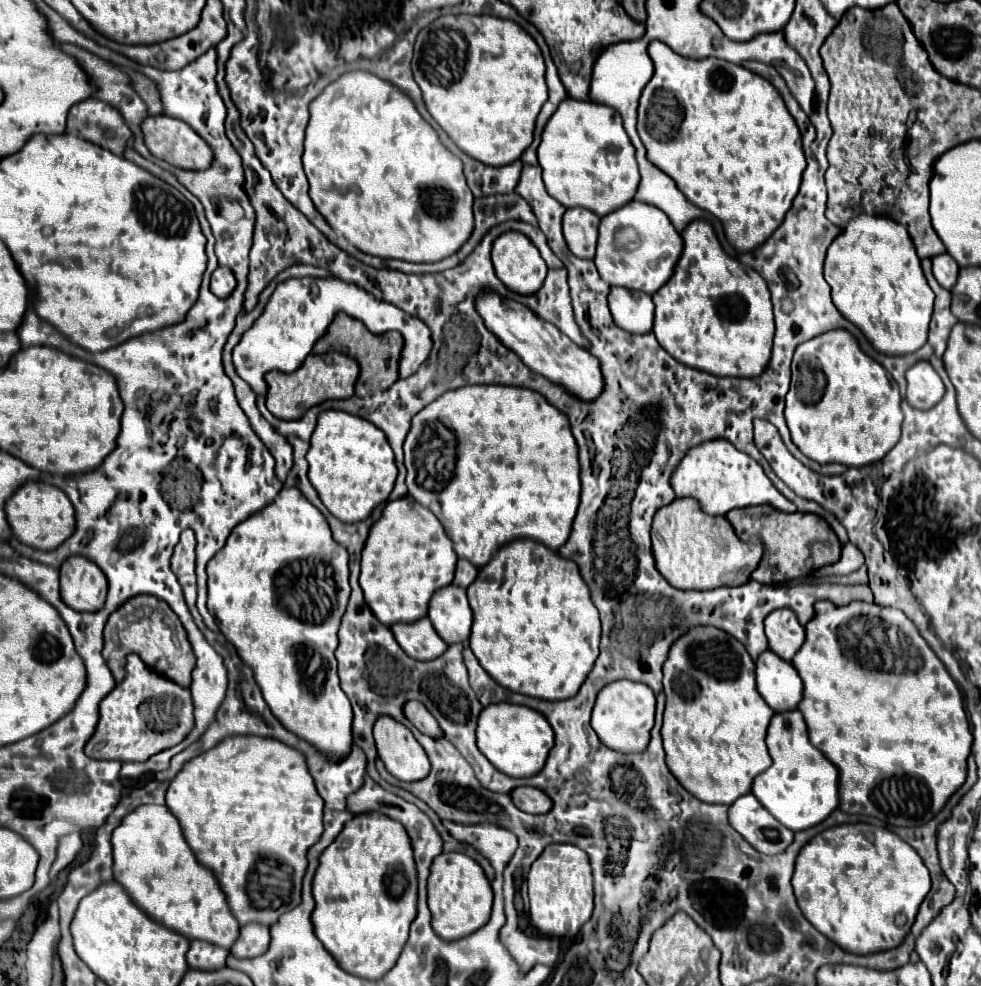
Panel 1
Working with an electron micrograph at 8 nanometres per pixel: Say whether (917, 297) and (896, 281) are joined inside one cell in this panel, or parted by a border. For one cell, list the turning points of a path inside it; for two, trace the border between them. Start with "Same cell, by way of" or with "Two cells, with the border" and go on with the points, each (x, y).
Same cell, by way of (906, 289)

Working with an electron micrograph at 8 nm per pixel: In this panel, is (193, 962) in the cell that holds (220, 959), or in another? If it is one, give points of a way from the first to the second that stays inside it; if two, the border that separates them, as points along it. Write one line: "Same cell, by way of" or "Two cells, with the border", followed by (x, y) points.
Same cell, by way of (200, 964)

